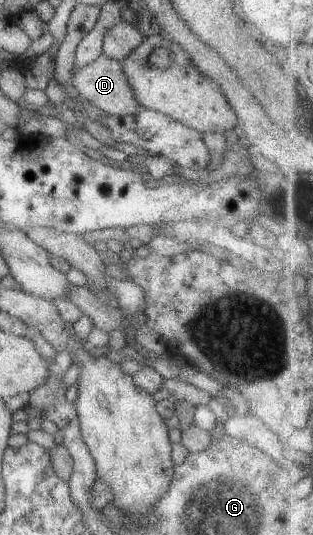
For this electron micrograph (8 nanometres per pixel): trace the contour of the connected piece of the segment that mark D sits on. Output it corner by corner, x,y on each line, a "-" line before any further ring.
100,54
92,63
80,67
72,76
72,85
75,87
80,98
86,99
94,107
106,114
124,116
136,115
141,110
140,103
134,99
134,91
124,75
121,60
115,60

